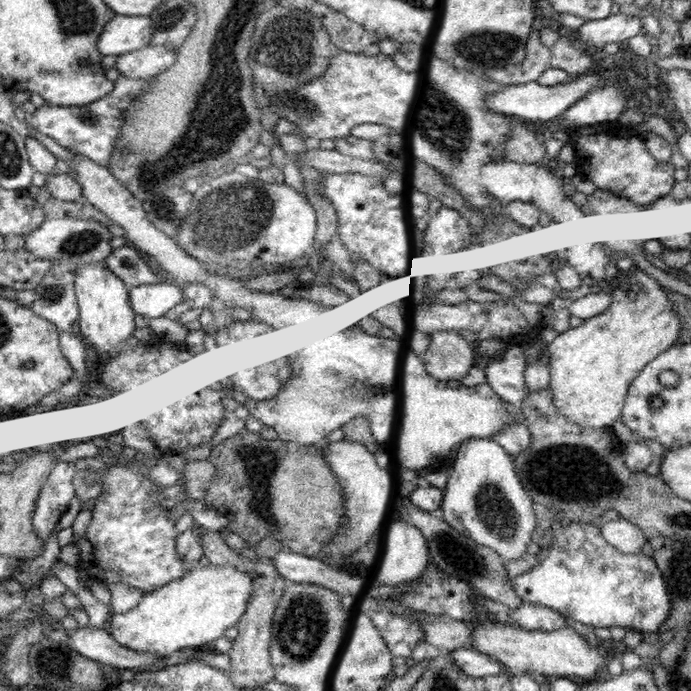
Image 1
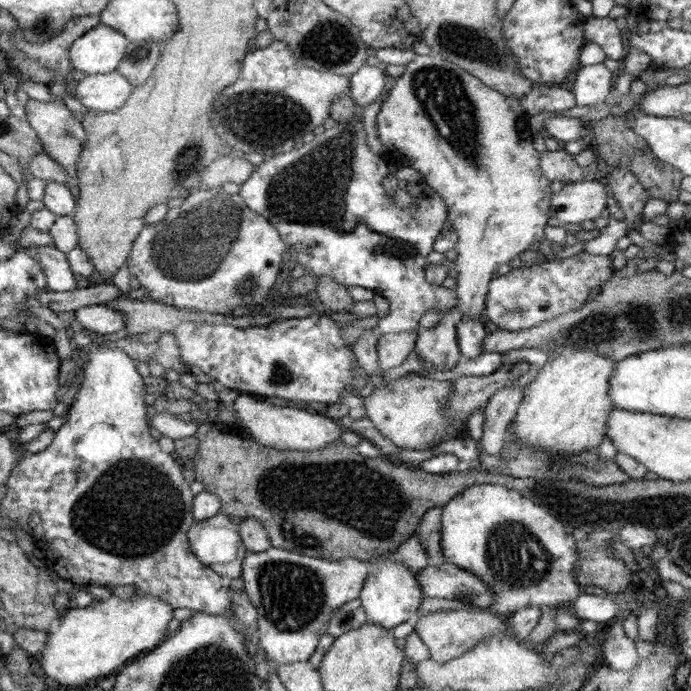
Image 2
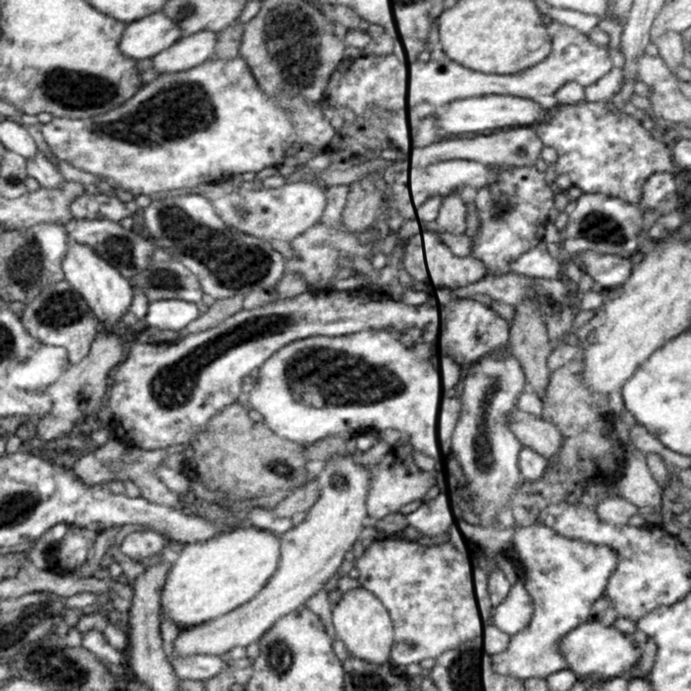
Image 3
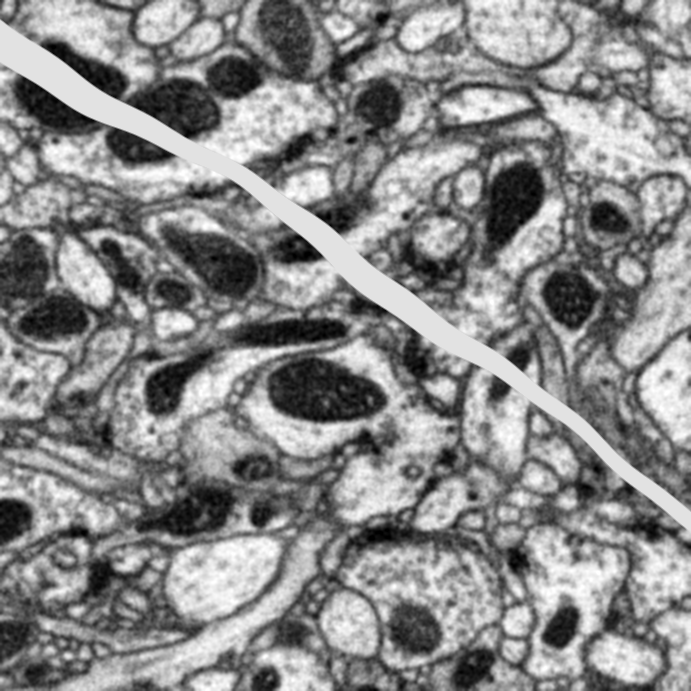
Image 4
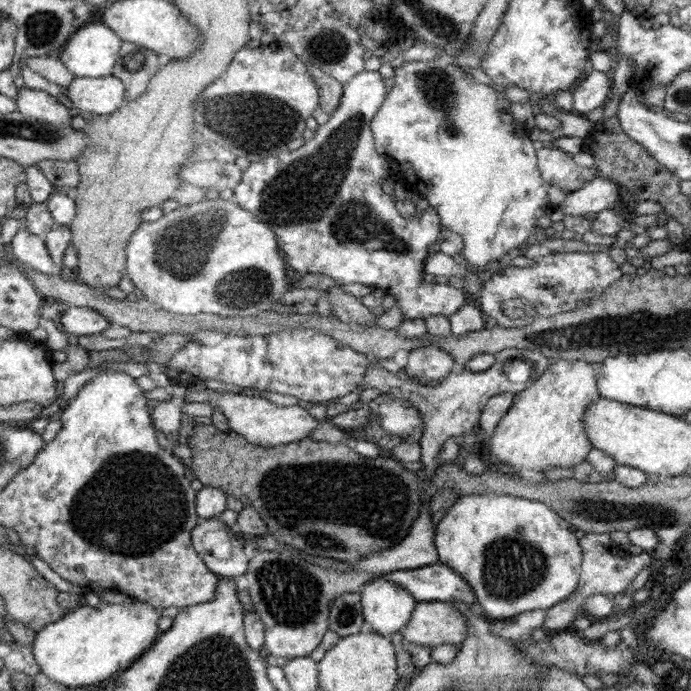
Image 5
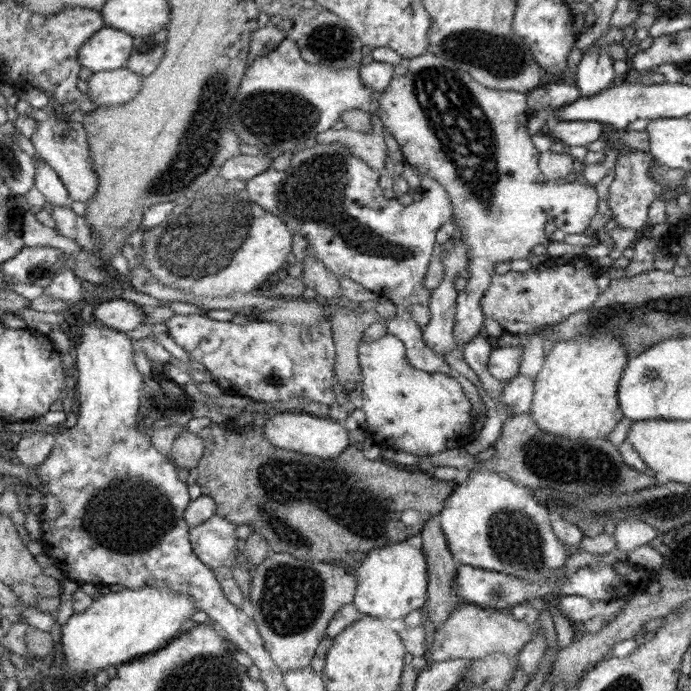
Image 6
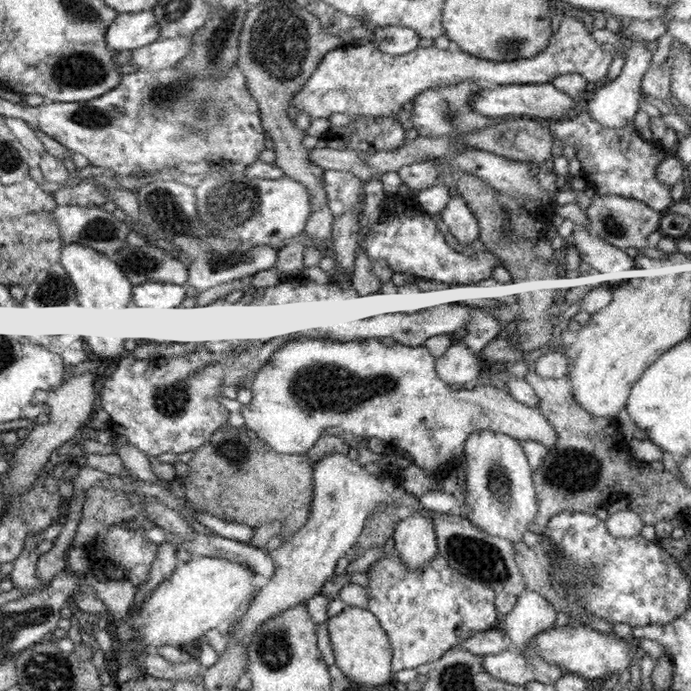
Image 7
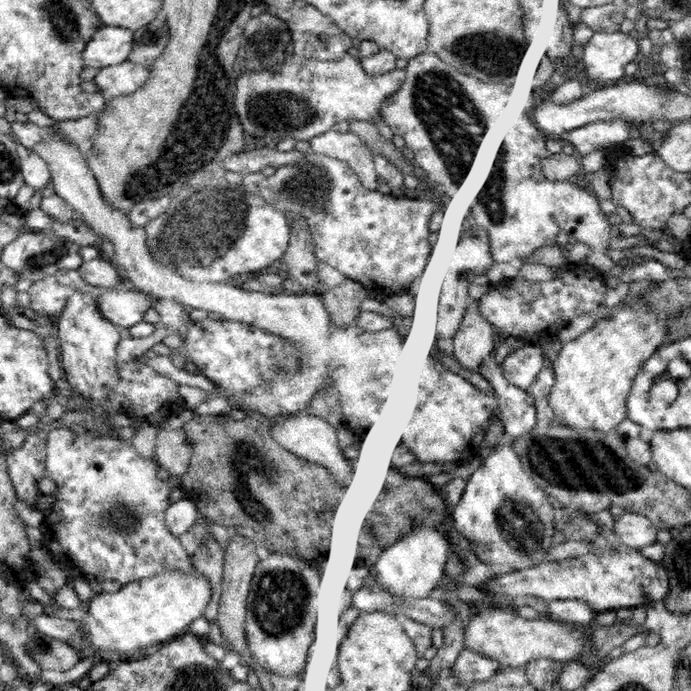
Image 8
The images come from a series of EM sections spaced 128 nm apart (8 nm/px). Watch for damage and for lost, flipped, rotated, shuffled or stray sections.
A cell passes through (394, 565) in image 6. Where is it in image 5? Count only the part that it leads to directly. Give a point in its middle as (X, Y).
(386, 607)

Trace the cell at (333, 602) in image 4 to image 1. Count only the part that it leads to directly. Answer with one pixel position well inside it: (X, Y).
(354, 658)

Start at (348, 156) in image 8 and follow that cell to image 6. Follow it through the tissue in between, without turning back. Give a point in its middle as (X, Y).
(370, 146)

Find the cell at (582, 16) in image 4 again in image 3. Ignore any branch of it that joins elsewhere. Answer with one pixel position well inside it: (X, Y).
(361, 83)

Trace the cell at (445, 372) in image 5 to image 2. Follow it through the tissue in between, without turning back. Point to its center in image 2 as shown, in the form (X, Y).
(440, 349)

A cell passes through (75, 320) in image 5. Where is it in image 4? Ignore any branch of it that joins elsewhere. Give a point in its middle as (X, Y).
(166, 324)

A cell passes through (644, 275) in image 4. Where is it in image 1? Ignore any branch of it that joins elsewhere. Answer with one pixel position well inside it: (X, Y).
(524, 183)

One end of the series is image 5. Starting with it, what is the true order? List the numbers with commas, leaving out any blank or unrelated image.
5, 2, 6, 8, 1, 7, 3, 4

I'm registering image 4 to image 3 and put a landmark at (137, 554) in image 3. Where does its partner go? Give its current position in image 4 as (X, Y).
(125, 565)

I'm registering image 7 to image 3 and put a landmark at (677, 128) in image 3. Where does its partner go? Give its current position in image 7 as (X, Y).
(683, 122)

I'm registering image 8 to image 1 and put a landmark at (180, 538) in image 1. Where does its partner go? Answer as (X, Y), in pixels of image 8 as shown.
(158, 522)

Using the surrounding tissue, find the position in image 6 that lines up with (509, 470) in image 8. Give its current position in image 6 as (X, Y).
(500, 467)

